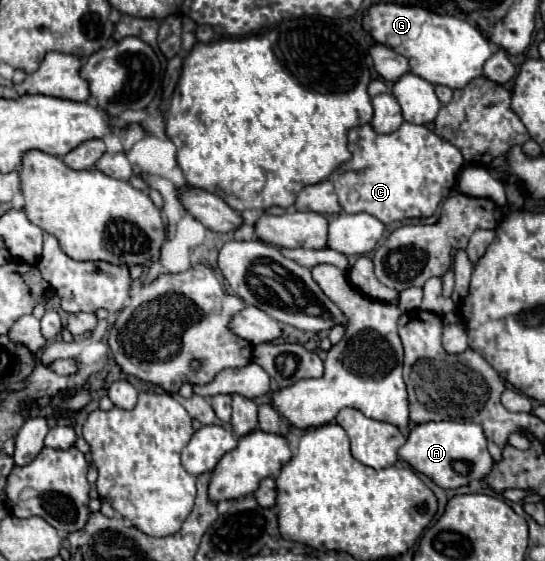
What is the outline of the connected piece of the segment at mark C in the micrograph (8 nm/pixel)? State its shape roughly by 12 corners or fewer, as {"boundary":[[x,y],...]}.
{"boundary":[[426,126],[348,132],[346,214],[430,218],[464,166]]}

